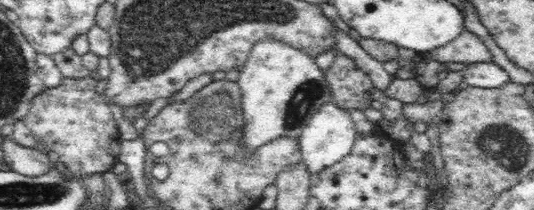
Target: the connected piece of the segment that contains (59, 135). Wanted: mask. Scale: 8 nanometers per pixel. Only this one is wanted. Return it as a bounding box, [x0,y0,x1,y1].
[24,74,121,179]

